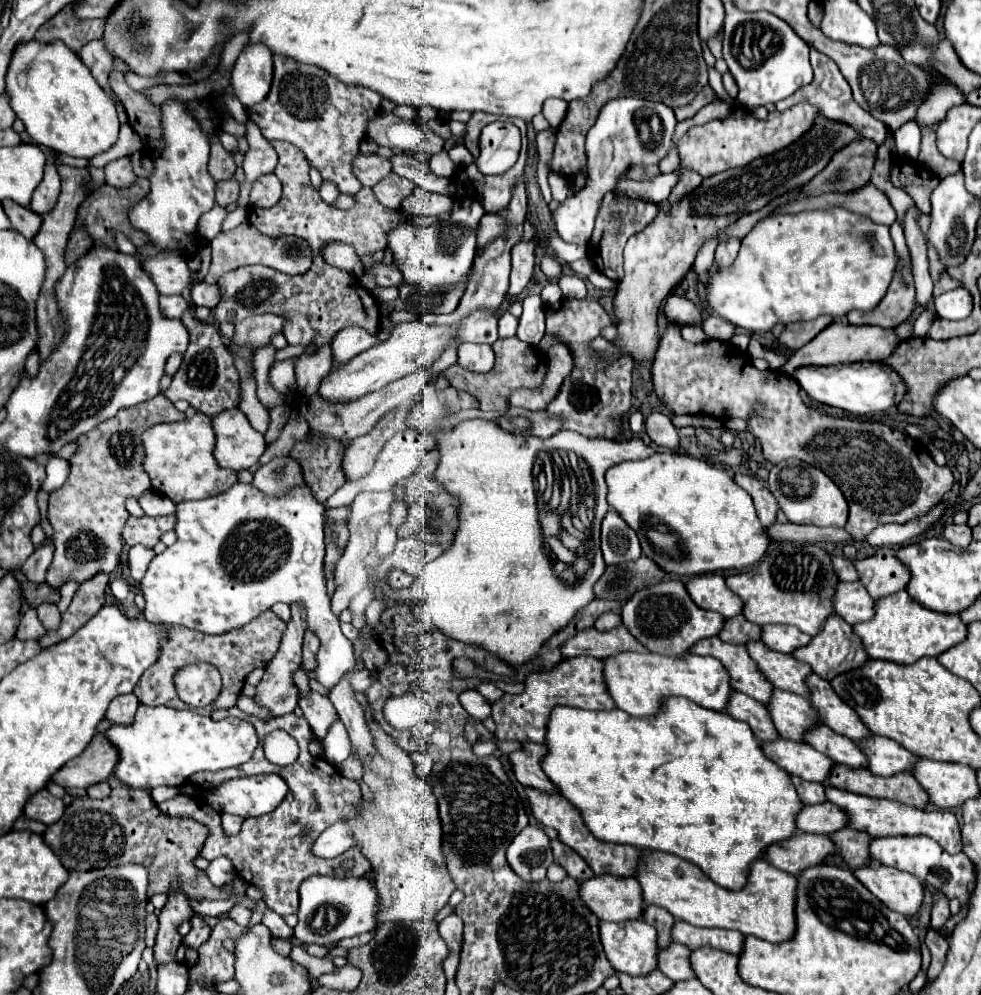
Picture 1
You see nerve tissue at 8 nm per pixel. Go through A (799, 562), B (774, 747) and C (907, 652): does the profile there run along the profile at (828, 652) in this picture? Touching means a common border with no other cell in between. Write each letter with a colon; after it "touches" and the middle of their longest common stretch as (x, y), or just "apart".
A: touches (823, 625)
B: apart
C: touches (861, 641)

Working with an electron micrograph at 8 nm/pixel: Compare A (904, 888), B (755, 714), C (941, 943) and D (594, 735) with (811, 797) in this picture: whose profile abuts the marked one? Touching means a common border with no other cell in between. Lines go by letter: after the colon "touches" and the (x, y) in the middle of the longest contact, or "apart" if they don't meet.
A: apart
B: apart
C: apart
D: touches (796, 791)

